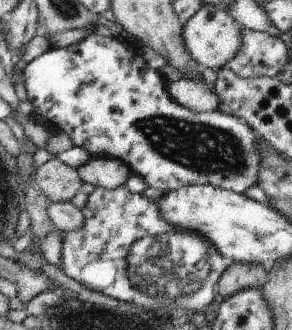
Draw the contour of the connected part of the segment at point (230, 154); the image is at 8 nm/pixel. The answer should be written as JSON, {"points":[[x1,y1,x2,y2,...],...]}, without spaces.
{"points":[[95,33,88,35,77,44,68,46,68,48,50,47,42,56,34,58,23,70,24,78,26,79,24,80,26,96,29,98,32,106,34,106,32,117,38,122,43,123,50,130,62,130,72,139,74,146,84,148,91,156,110,156,124,161,131,169,131,173,134,175,138,174,138,176,142,177,148,187,165,190,166,193,174,192,191,185,210,185,223,190,245,194,246,190,249,190,252,186,257,186,260,178,261,154,259,153,259,144,257,143,258,135,254,132,254,128,246,120,242,120,236,115,228,115,221,110,196,113,177,104,172,98,168,98,169,93,166,92,166,88,162,88,164,78,156,70,152,70,152,68,146,66,144,58,140,56,141,53,142,50,134,48,134,44,130,46,130,44,124,44,124,42,120,42,120,40,116,40,112,36,98,36]]}

